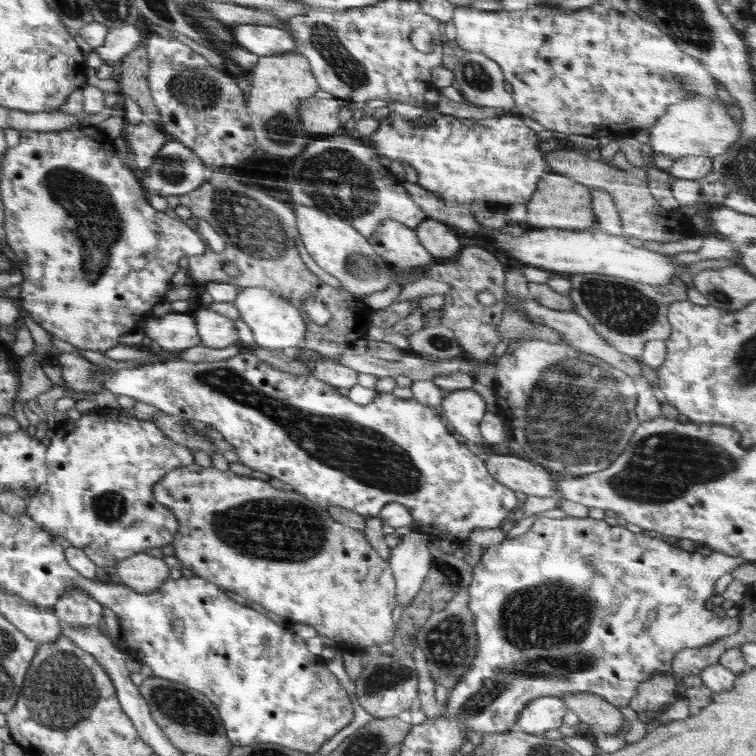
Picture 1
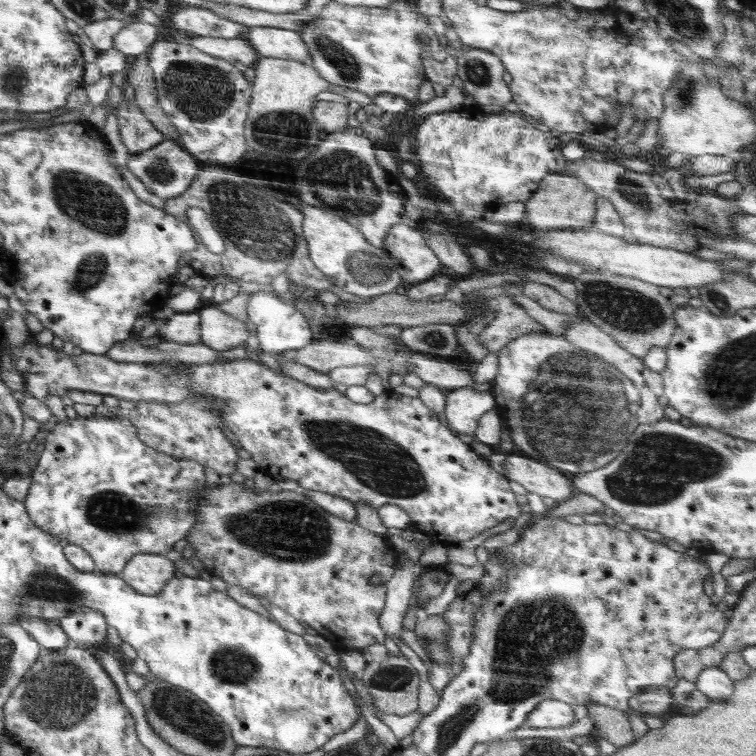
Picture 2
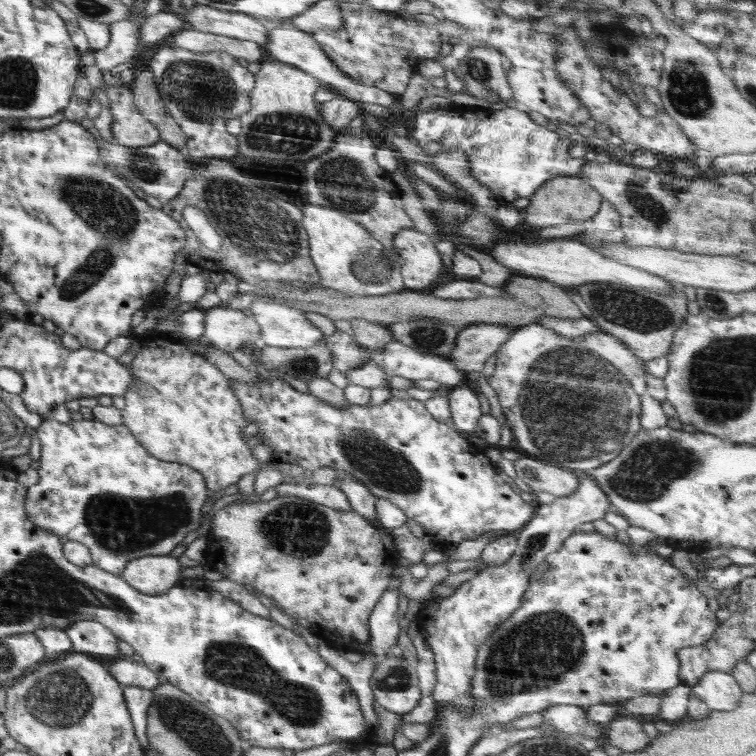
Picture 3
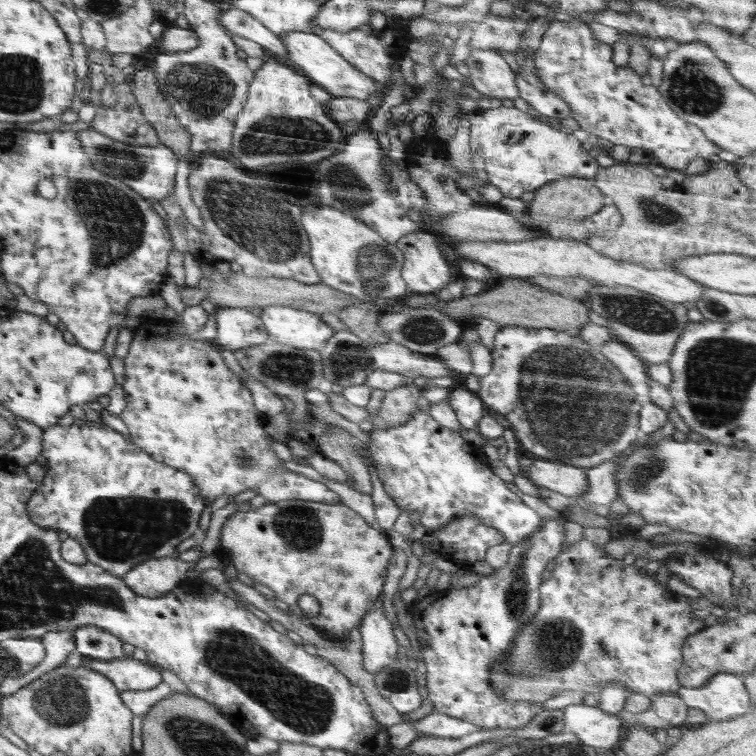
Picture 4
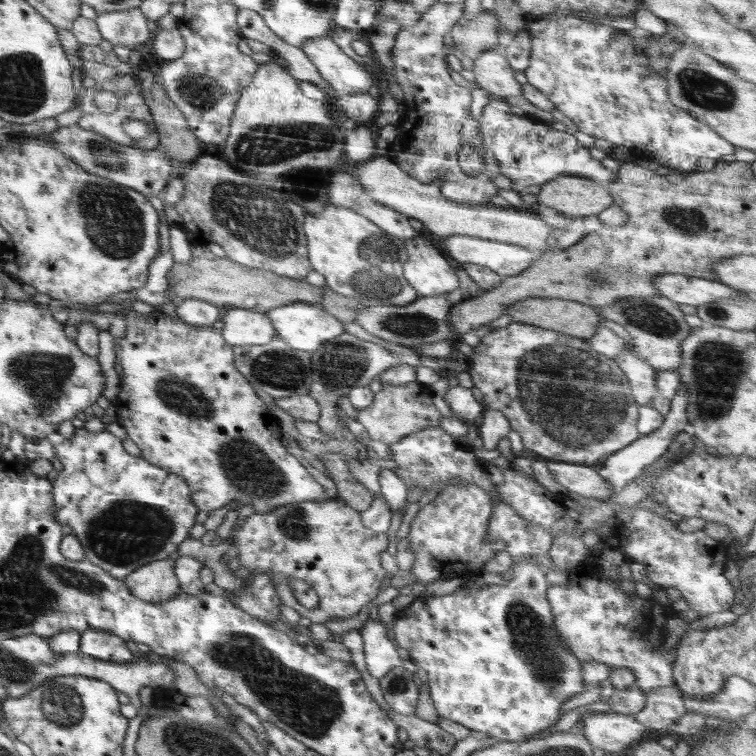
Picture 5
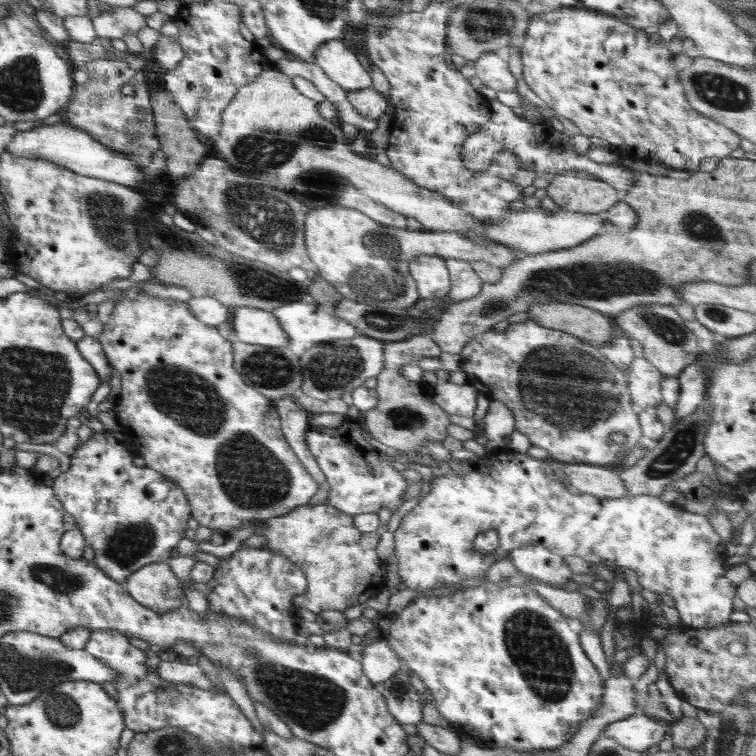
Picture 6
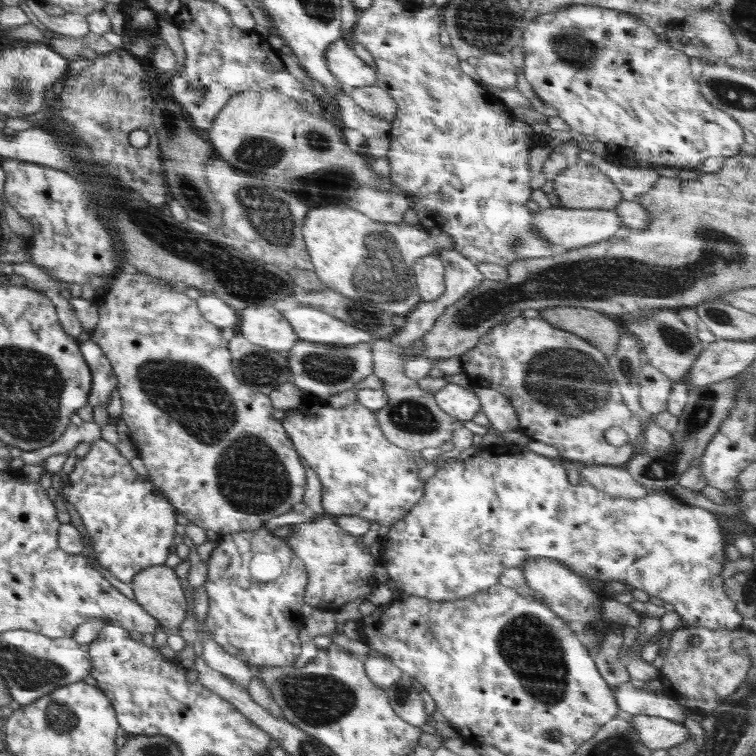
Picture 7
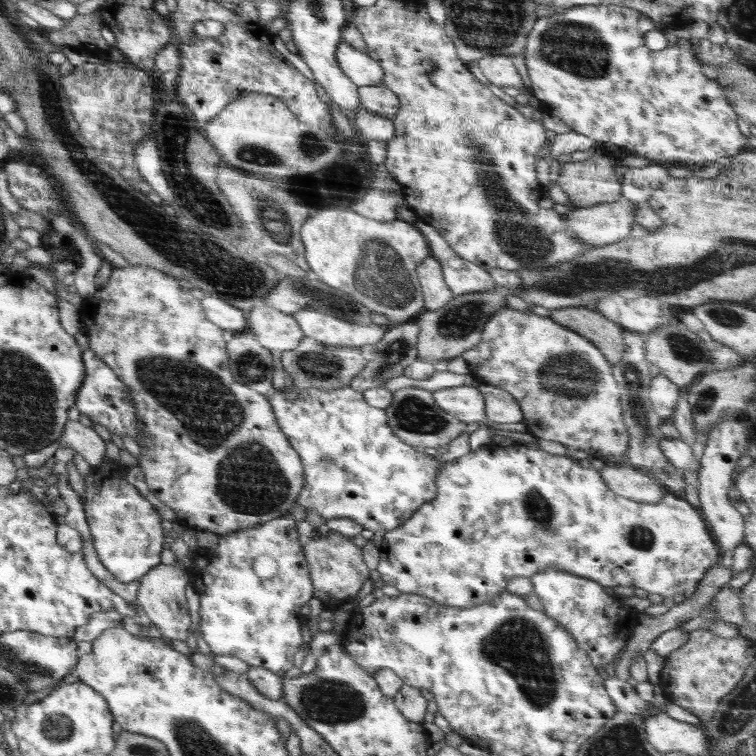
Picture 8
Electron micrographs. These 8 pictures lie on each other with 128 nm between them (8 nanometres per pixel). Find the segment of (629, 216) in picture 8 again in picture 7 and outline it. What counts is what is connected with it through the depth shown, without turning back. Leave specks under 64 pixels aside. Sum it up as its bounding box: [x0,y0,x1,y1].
[533,206,622,250]

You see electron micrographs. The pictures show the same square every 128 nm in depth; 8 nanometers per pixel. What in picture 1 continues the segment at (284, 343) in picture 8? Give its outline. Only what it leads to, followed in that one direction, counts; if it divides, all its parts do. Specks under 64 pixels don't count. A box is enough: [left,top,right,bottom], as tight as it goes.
[195,306,238,348]

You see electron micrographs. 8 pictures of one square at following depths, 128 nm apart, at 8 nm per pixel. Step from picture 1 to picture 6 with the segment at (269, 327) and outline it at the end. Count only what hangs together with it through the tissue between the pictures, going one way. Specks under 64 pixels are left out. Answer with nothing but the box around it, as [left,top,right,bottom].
[272,302,360,358]

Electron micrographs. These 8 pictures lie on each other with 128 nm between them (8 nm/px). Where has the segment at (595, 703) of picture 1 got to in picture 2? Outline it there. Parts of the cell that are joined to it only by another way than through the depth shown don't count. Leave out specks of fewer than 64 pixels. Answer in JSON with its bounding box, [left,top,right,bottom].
[586,704,636,747]

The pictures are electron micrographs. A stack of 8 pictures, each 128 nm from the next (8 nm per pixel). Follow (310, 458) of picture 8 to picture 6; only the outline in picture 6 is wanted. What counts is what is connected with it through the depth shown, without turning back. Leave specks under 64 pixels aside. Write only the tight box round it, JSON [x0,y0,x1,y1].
[304,415,410,515]

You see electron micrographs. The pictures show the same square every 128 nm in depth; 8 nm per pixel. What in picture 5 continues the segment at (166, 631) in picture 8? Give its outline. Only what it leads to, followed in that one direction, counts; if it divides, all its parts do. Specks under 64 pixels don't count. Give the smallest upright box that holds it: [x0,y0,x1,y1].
[122,556,181,603]

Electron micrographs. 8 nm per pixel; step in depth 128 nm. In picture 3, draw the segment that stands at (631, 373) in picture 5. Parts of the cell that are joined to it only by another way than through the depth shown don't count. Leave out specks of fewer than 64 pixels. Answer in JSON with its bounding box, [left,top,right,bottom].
[582,331,646,398]

